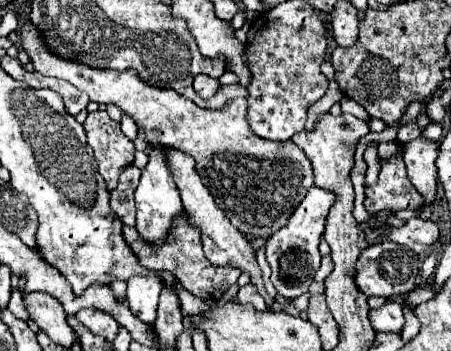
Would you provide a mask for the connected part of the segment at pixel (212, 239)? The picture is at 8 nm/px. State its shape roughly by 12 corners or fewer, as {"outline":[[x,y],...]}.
{"outline":[[167,150],[189,226],[215,266],[249,272],[268,307],[251,242],[225,218],[189,154]]}

